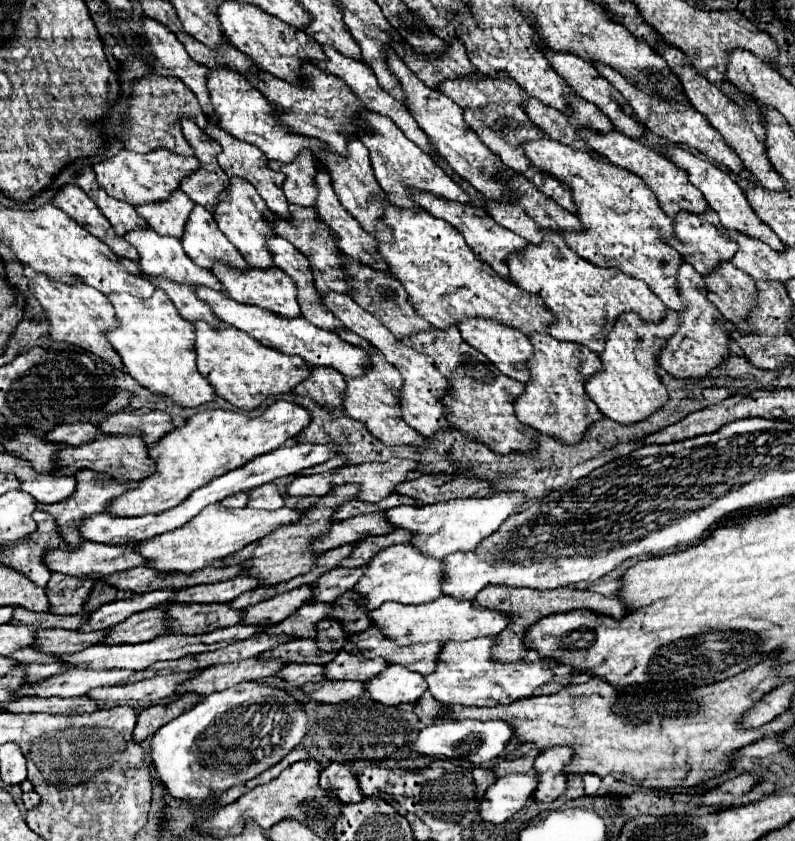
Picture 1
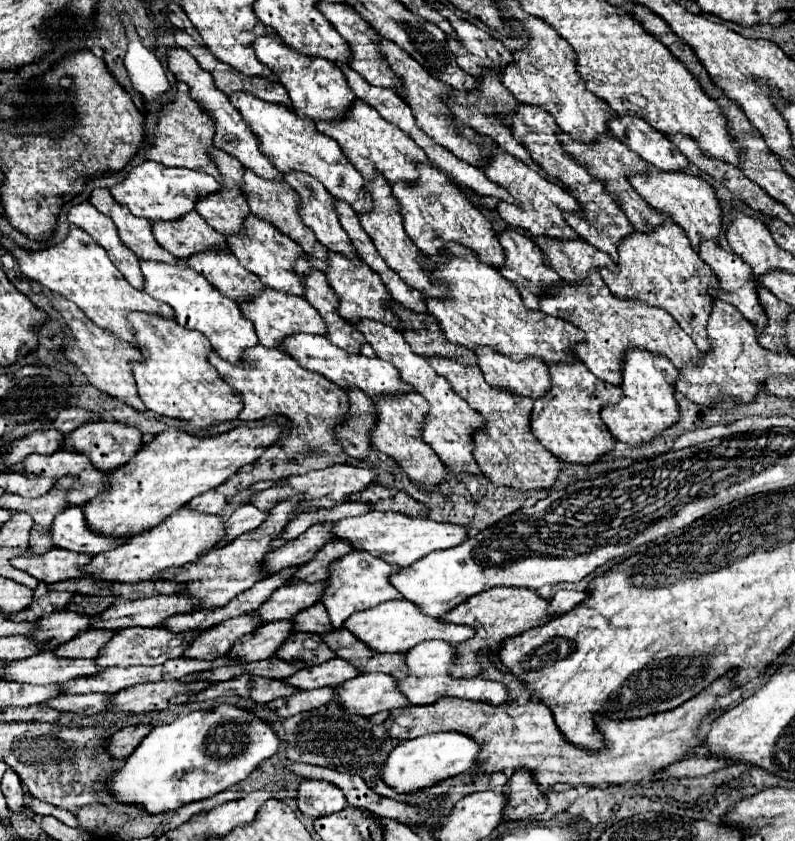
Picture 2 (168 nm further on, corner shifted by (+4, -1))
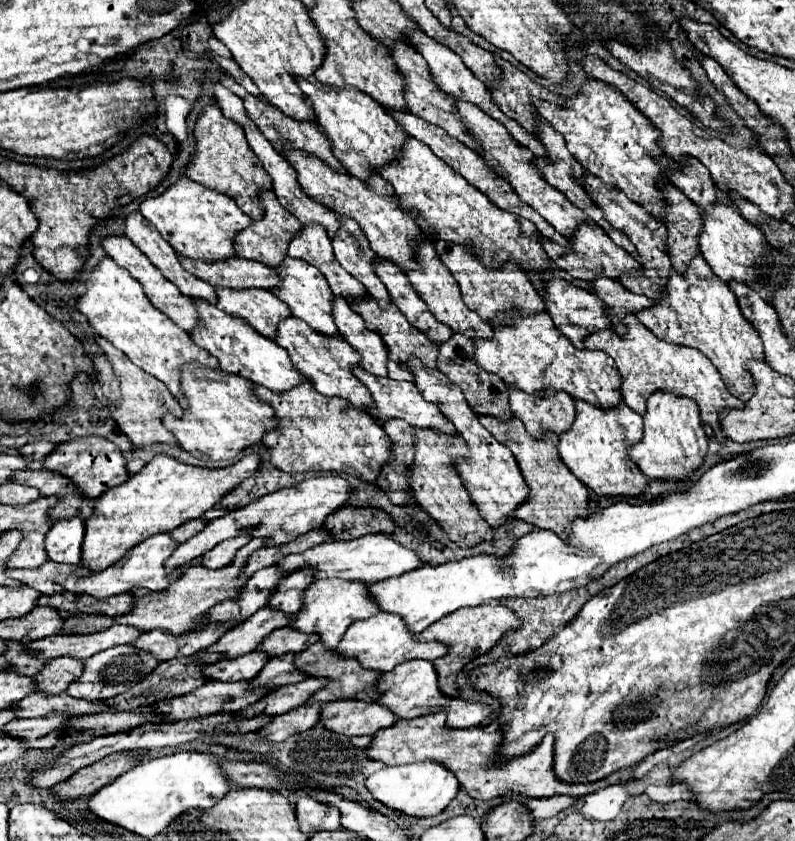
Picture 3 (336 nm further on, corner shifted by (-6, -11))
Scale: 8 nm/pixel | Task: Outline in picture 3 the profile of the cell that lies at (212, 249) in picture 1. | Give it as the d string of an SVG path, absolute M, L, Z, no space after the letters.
M215 286L217 292L217 308L223 312L231 312L243 316L247 324L253 324L257 332L263 332L267 338L275 338L275 324L283 320L283 316L291 316L287 304L283 304L277 296L263 288L221 288Z

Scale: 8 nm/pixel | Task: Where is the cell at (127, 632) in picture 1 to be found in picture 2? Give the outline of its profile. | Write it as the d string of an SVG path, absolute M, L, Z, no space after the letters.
M85 630L85 634L77 634L77 638L61 644L55 654L57 658L95 658L111 636L113 632L107 630Z

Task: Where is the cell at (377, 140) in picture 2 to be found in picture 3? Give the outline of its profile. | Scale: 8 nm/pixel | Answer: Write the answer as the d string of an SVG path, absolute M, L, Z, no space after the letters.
M405 136L397 158L379 168L379 174L393 186L399 206L415 218L425 234L449 242L471 240L487 260L515 260L523 270L549 270L549 256L535 236L535 224L495 206L483 192L439 160L427 144Z

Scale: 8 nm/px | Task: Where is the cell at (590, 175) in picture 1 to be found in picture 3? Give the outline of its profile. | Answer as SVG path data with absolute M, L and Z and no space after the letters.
M701 256L691 258L685 272L679 274L673 270L661 290L661 296L653 298L653 306L639 310L635 316L651 332L655 332L655 336L703 350L703 354L719 370L729 392L739 400L751 398L753 384L745 362L747 358L763 358L763 344L751 322L747 322L741 314L735 294L729 290L727 282L715 276Z

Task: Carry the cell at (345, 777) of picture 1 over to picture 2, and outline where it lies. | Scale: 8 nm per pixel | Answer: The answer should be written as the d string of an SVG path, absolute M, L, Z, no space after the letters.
M303 780L297 788L297 808L311 816L319 818L325 814L341 812L347 806L347 800L337 786L321 780Z

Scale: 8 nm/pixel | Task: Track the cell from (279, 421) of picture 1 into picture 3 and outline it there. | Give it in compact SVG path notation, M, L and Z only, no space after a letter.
M257 452L245 454L233 466L215 470L191 466L171 456L157 454L143 470L133 474L127 482L99 496L93 516L85 520L83 564L93 570L103 570L119 562L133 546L141 544L149 536L155 536L159 532L171 532L179 524L203 516L229 490L251 478L259 470L259 464L261 456Z

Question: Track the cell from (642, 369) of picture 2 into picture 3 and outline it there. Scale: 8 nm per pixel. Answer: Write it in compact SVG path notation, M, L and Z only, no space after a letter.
M657 390L647 398L647 410L643 414L643 438L629 448L631 460L641 472L651 478L675 478L685 480L703 462L707 454L707 434L703 430L699 408L695 400L677 396L673 392Z

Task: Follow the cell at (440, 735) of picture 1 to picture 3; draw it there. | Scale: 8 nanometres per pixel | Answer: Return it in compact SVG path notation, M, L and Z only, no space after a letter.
M435 760L425 762L413 762L413 764L401 764L401 766L385 766L379 772L371 774L365 782L365 786L371 790L373 798L383 802L385 806L405 812L409 816L435 816L447 808L447 804L457 796L459 780L457 776L447 770L443 764Z

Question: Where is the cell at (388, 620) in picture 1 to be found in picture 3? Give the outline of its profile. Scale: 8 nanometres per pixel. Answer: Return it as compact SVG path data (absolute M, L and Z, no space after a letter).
M379 612L367 620L353 622L349 630L345 632L343 640L337 646L337 652L341 656L351 656L361 662L363 668L369 670L379 670L379 672L389 672L397 664L413 660L413 658L425 658L425 660L437 660L449 652L447 644L441 642L417 642L407 628L407 622L399 614L391 612Z

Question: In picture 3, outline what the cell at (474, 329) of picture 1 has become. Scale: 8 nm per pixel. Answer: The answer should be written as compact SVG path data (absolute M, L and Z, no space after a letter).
M507 384L509 394L509 406L515 416L527 424L529 432L543 432L543 428L553 432L565 432L567 426L571 426L571 420L575 418L575 406L573 398L567 392L555 392L553 396L539 396L539 394L527 394L521 388Z

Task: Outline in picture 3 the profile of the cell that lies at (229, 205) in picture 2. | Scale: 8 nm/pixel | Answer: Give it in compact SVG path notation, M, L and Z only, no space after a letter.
M267 188L259 192L259 204L265 210L263 218L261 220L251 220L251 224L235 236L233 246L235 246L237 256L249 258L249 260L259 260L259 262L275 268L275 264L279 264L283 260L283 256L287 256L287 232L295 232L295 228L299 228L299 220L293 214L289 214L279 204L275 192L271 192Z

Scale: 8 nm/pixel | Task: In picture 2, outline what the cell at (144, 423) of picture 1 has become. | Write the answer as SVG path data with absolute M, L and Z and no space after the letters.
M87 422L83 426L79 426L77 430L65 434L65 446L61 446L61 450L85 450L85 454L89 454L89 458L93 458L93 466L97 466L97 470L105 470L111 472L123 464L127 464L137 450L141 448L141 432L133 426L127 424L119 424L119 422Z

